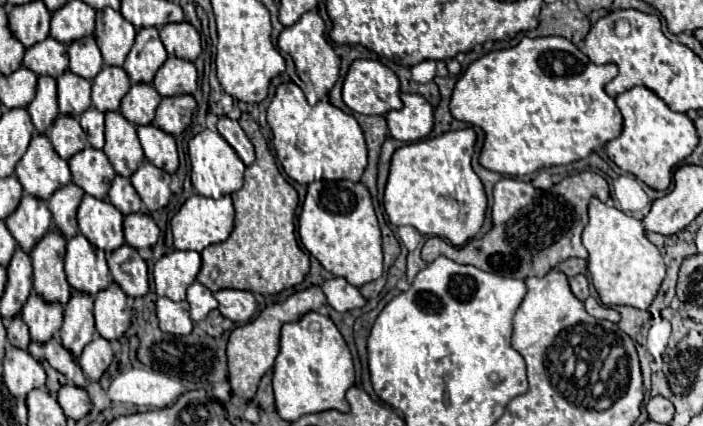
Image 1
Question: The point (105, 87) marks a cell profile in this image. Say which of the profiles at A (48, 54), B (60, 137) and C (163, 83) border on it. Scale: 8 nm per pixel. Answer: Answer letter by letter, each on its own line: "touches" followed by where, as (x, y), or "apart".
A: apart
B: apart
C: apart

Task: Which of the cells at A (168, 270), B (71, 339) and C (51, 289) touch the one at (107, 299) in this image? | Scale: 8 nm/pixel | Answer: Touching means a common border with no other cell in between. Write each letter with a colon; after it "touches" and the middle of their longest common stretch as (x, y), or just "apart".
A: apart
B: touches (93, 315)
C: apart

